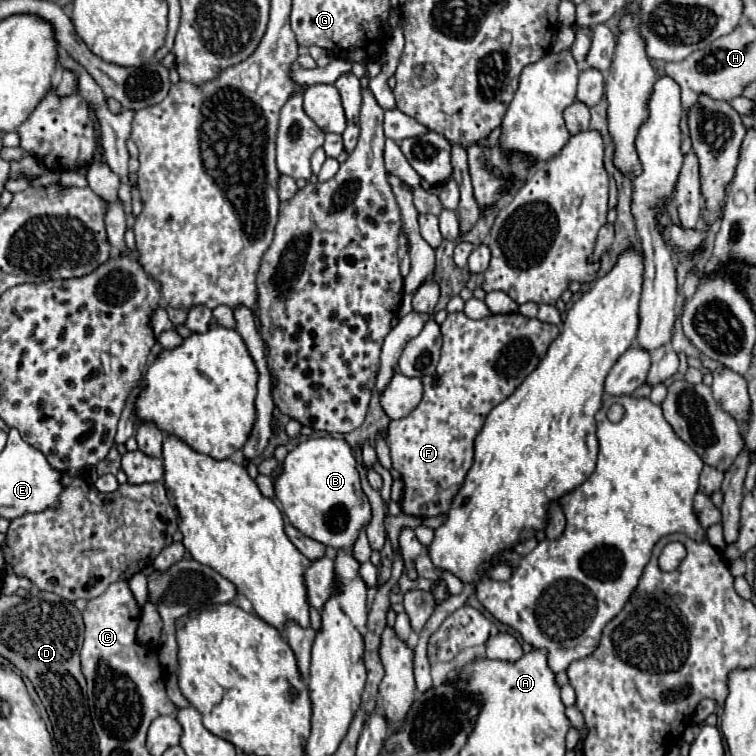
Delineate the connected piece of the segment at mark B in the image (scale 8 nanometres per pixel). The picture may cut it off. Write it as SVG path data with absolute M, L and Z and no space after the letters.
M319 436L293 448L283 462L283 474L275 480L275 492L287 520L301 534L325 546L351 546L371 520L371 506L361 490L357 460L343 438Z

